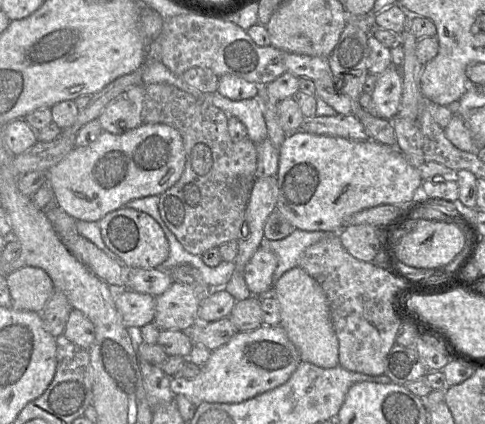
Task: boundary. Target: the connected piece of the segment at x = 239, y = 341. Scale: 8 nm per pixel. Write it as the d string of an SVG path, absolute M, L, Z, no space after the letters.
M261 325L252 331L236 333L226 344L212 350L209 360L195 378L171 377L170 388L174 395L187 396L197 407L201 402L240 403L284 384L301 361L297 348L281 325Z

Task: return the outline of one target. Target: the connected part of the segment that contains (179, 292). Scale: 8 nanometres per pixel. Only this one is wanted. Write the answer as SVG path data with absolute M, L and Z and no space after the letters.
M173 282L164 293L155 297L153 323L161 330L186 330L198 321L199 306L200 300L190 285Z

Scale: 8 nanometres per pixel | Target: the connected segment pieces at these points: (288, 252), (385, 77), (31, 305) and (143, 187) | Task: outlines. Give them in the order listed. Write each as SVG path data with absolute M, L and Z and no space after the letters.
M295 229L289 236L281 239L281 240L269 240L263 238L260 247L270 249L278 259L277 268L273 274L273 282L272 287L267 292L256 296L259 297L259 300L262 301L265 298L273 297L273 287L279 278L288 270L297 267L299 265L299 259L302 253L311 245L315 244L316 242L320 241L324 236L330 233L338 233L338 232L324 232L324 231L305 231L300 229Z
M391 65L381 74L372 93L374 116L392 120L398 113L403 92L403 78Z
M26 266L6 276L13 308L41 313L55 288L41 268Z
M142 123L121 135L104 131L84 147L75 147L47 170L54 200L76 220L97 221L135 199L161 195L182 176L186 155L180 132L162 123Z

